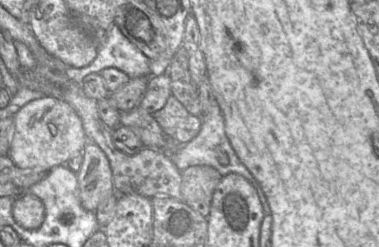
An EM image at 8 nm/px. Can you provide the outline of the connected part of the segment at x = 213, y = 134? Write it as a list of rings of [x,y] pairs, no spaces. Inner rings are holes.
[[[212,92],[209,97],[211,101],[211,107],[209,108],[207,114],[205,114],[205,111],[203,111],[202,108],[202,116],[200,117],[202,120],[202,127],[199,134],[191,141],[184,144],[179,144],[179,146],[173,152],[168,153],[169,158],[180,171],[183,171],[184,169],[192,166],[207,165],[216,169],[222,175],[222,177],[230,173],[237,173],[243,176],[256,190],[265,215],[271,215],[269,204],[261,187],[259,186],[253,175],[250,173],[250,171],[246,168],[246,166],[240,161],[230,144],[230,141],[225,132],[225,120],[222,110],[220,109],[219,104],[214,98]],[[222,151],[225,152],[228,156],[227,165],[220,164],[217,159],[216,152]]]

